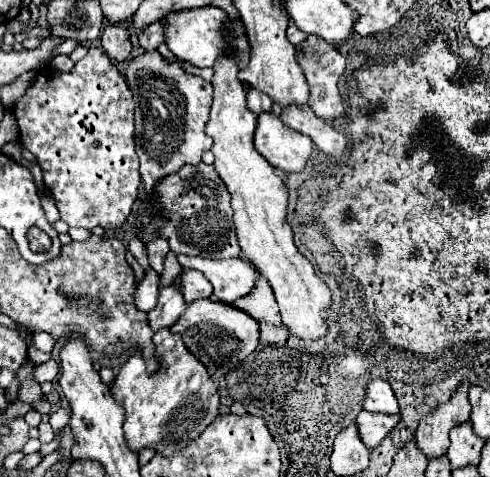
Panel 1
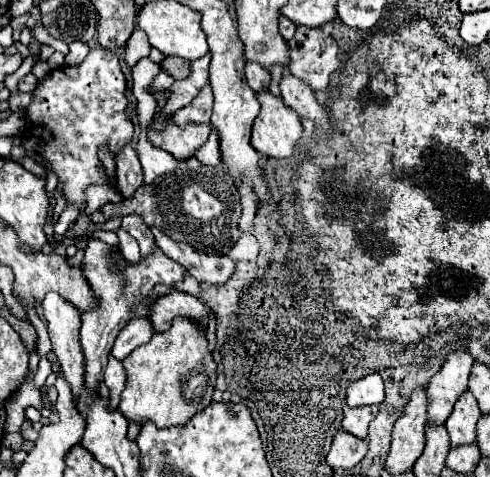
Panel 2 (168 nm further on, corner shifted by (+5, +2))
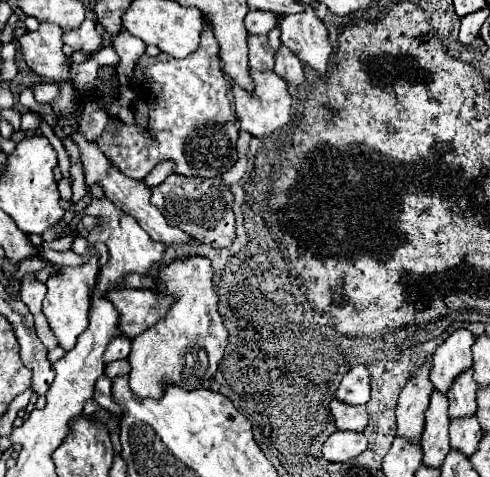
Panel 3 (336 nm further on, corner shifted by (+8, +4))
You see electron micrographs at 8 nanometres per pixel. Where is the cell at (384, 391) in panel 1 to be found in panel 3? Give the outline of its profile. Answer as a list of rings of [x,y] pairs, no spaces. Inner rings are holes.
[[[352,366],[342,378],[336,398],[346,404],[366,404],[370,400],[370,374],[366,366]]]

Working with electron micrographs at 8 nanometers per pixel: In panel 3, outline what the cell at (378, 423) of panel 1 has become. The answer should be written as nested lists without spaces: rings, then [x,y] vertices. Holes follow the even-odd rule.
[[[340,400],[330,402],[330,412],[334,416],[338,430],[350,430],[350,432],[364,432],[368,424],[368,412],[366,406],[350,406]]]

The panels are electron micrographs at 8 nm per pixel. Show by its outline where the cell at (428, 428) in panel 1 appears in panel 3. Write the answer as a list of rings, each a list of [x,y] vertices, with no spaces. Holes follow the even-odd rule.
[[[456,330],[444,344],[440,344],[432,356],[432,370],[430,370],[430,382],[434,386],[434,390],[438,390],[440,394],[448,394],[448,390],[452,388],[456,376],[460,376],[460,372],[466,372],[468,368],[472,368],[472,352],[470,346],[474,344],[474,336],[468,330]]]

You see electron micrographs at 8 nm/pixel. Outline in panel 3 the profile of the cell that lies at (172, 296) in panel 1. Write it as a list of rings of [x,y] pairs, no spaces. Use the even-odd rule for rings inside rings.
[[[114,336],[112,342],[108,344],[106,352],[104,352],[104,362],[112,362],[112,360],[122,360],[126,358],[130,352],[130,340],[128,336]]]

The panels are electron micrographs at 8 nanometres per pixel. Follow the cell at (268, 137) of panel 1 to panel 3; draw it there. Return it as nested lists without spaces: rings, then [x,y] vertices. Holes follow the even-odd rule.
[[[250,70],[250,76],[254,80],[254,92],[244,92],[242,88],[232,88],[232,96],[234,96],[234,108],[236,108],[236,116],[242,124],[242,130],[252,134],[254,138],[268,138],[272,136],[274,130],[286,126],[290,122],[290,114],[292,114],[292,96],[288,94],[288,86],[286,82],[276,76],[274,72],[256,72]]]

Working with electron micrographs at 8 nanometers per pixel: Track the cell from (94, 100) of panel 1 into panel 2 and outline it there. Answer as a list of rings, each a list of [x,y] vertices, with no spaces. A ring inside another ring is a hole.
[[[95,48],[79,66],[61,66],[47,74],[47,78],[37,84],[31,106],[25,108],[25,122],[31,132],[43,140],[39,152],[65,184],[63,194],[69,204],[75,202],[81,208],[87,200],[85,188],[89,184],[115,184],[115,180],[107,182],[97,150],[99,146],[109,146],[113,152],[119,152],[133,136],[133,124],[127,120],[125,112],[125,88],[127,80],[117,54]]]

